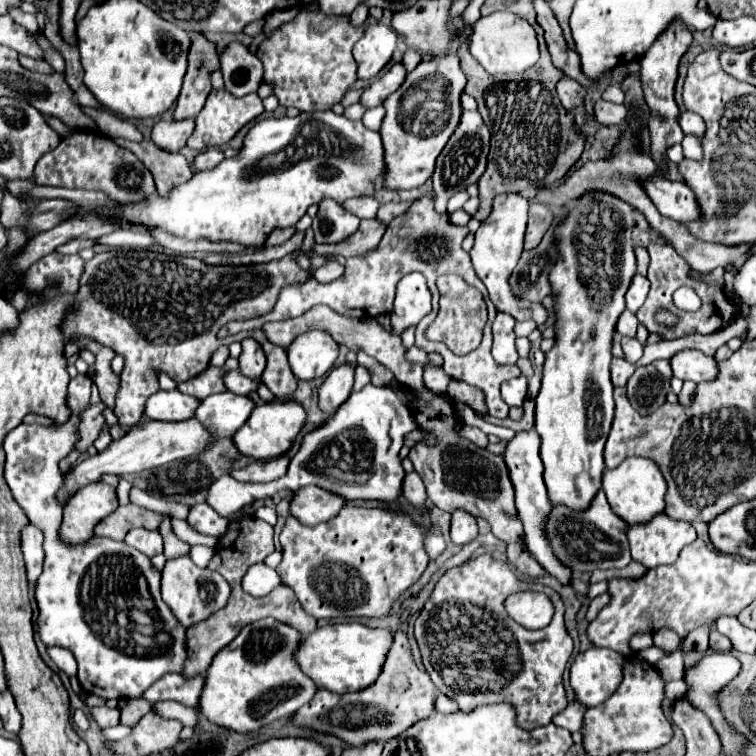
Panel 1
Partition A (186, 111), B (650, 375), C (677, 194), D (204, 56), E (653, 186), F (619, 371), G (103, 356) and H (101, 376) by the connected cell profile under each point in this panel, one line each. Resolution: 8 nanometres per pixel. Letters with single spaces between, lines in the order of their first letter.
A D
B
C E
F
G H

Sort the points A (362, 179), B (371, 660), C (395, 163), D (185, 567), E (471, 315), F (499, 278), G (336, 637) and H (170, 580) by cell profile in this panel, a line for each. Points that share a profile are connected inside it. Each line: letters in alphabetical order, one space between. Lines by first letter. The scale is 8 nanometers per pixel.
A
B G
C
D H
E
F

